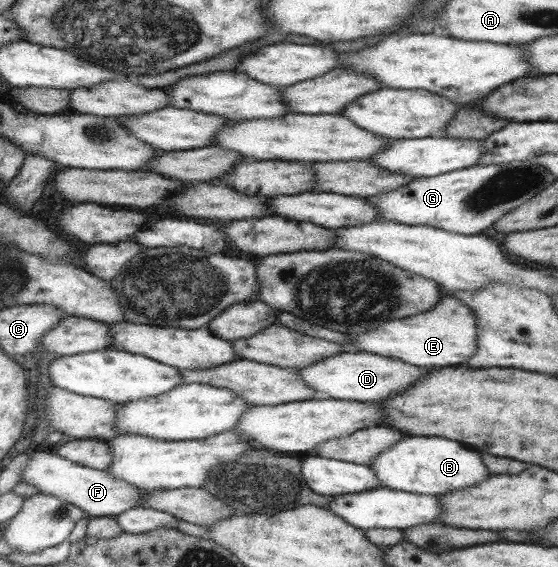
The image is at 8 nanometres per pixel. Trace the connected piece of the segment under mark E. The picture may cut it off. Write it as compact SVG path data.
M443 295L439 303L428 311L387 321L382 327L350 335L344 351L379 354L392 357L416 367L448 367L467 363L476 354L478 347L478 322L468 306L454 296Z

